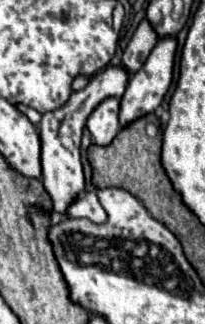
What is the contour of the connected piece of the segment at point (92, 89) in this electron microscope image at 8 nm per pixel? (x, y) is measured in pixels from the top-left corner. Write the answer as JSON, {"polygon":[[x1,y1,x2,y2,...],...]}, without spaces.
{"polygon":[[121,65,117,67,105,67,99,71,91,83,79,91,73,91,65,107,59,107,57,111,47,111,41,117,39,125,39,139,41,139,41,167,43,167,43,185,47,193,53,199,53,211,63,213,67,211,67,205,83,191,85,179,83,179,83,167,81,167,81,153,79,153,79,143,81,143,81,133,85,127,87,117,91,111,107,97,121,97,125,87,127,87,127,73]]}

